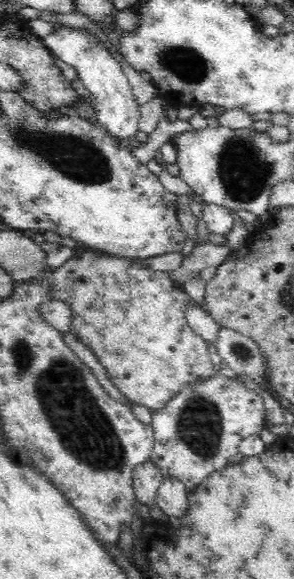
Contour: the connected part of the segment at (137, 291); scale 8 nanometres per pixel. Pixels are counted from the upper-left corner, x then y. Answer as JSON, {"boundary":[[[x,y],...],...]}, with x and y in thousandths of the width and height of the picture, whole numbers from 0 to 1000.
{"boundary":[[[296,434],[276,440],[276,446],[241,447],[197,463],[187,470],[173,470],[160,465],[133,480],[143,482],[143,489],[156,489],[173,501],[177,516],[218,520],[221,525],[235,525],[245,535],[245,572],[269,582],[296,599],[306,599],[310,606],[327,613],[333,623],[357,634],[367,642],[367,651],[391,663],[398,670],[425,682],[446,694],[459,698],[493,699],[510,708],[548,706],[565,701],[565,696],[622,668],[656,668],[670,661],[697,661],[711,651],[724,649],[724,623],[704,608],[704,592],[684,580],[670,579],[650,563],[636,560],[629,549],[629,534],[643,534],[650,527],[673,528],[656,520],[636,504],[609,491],[595,491],[585,480],[575,480],[575,472],[561,468],[520,468],[490,458],[480,449],[456,449],[418,444],[384,444],[367,439],[337,437],[327,434]]]}

